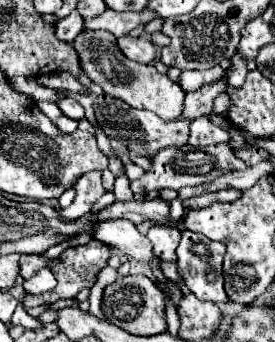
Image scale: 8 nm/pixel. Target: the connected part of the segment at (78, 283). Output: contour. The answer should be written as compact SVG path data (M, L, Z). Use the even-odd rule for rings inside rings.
M92 240L86 246L64 250L50 264L50 270L58 280L56 288L36 296L26 294L24 306L32 308L32 306L50 304L62 298L74 298L82 288L92 284L90 280L96 282L96 276L108 264L108 258L110 258L110 248L98 240Z

